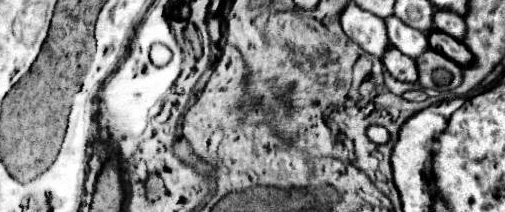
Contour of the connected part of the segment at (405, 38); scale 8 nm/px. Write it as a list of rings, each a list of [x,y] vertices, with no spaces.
[[[396,16],[386,18],[384,24],[386,24],[386,30],[388,30],[388,40],[398,50],[402,50],[406,56],[416,58],[424,50],[428,50],[428,38],[426,38],[424,32],[400,22],[400,18],[396,18]]]

